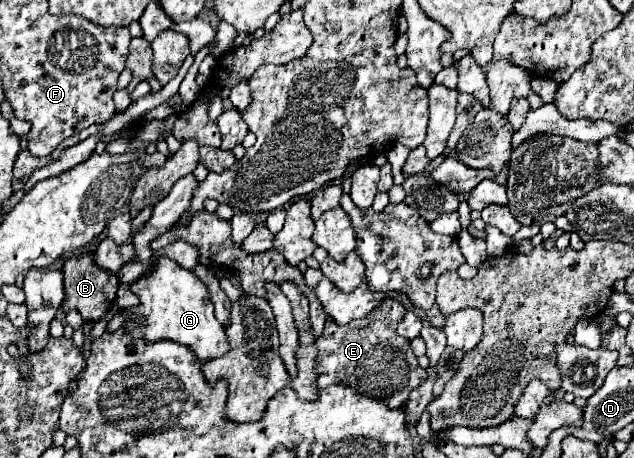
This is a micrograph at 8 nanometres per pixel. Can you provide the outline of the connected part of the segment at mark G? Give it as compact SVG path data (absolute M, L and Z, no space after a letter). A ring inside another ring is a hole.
M159 260L153 272L145 272L133 284L141 304L125 310L123 328L133 338L145 340L173 340L191 348L197 360L207 362L223 356L229 350L225 328L213 314L213 302L207 298L207 286L191 270L181 268L175 260Z

